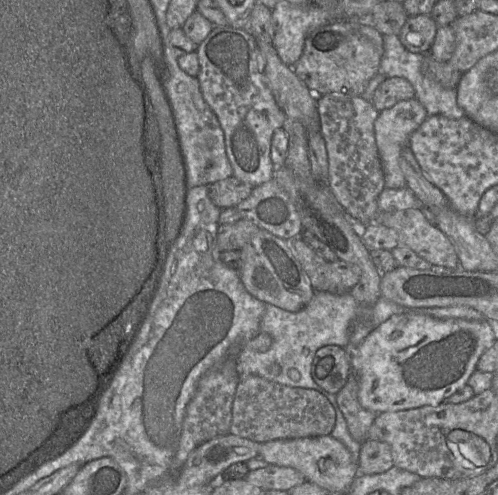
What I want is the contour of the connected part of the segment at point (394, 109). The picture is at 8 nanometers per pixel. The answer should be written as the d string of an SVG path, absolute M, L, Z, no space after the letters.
M416 98L400 101L379 112L374 122L374 135L384 171L386 188L402 189L407 186L400 167L400 154L408 144L410 135L423 123L427 116L425 107Z

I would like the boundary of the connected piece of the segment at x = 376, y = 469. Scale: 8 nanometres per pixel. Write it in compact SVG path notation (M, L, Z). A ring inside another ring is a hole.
M366 440L361 444L358 461L359 474L379 474L393 465L392 450L388 443Z

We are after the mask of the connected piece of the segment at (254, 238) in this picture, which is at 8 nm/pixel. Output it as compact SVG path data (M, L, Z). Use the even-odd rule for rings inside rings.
M259 228L240 249L238 270L240 280L256 299L289 312L299 312L314 297L316 291L290 247L290 242Z

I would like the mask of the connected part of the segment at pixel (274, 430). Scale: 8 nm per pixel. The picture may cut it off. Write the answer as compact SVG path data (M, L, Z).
M256 375L240 379L232 405L230 433L264 443L276 439L294 439L330 435L336 423L336 411L320 392L296 388Z

